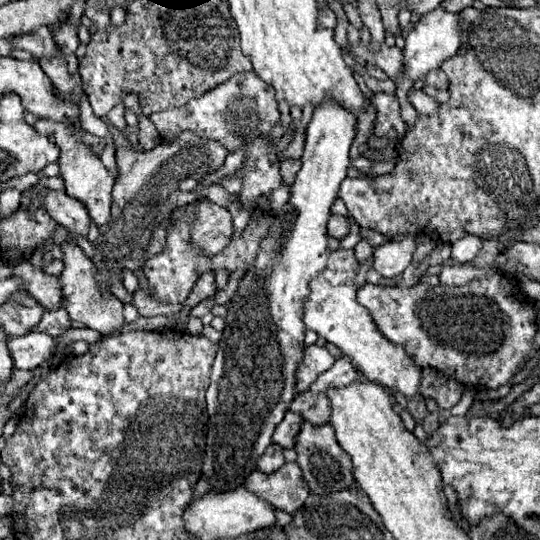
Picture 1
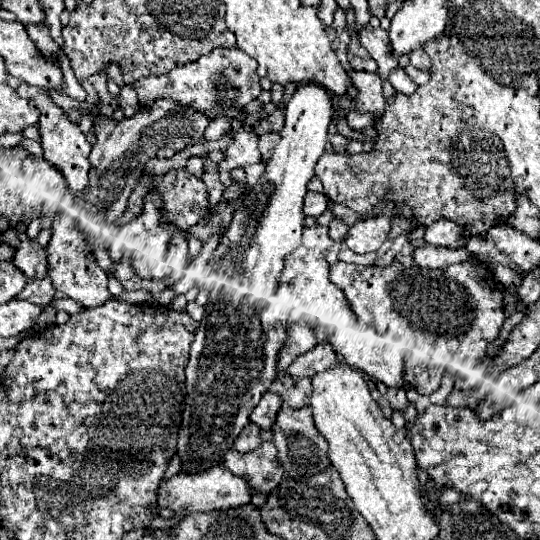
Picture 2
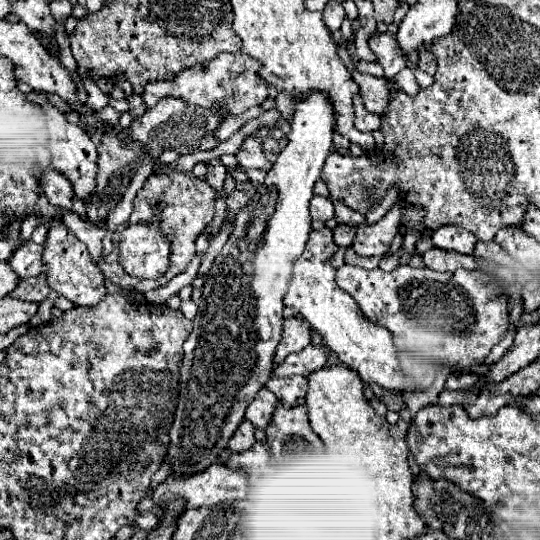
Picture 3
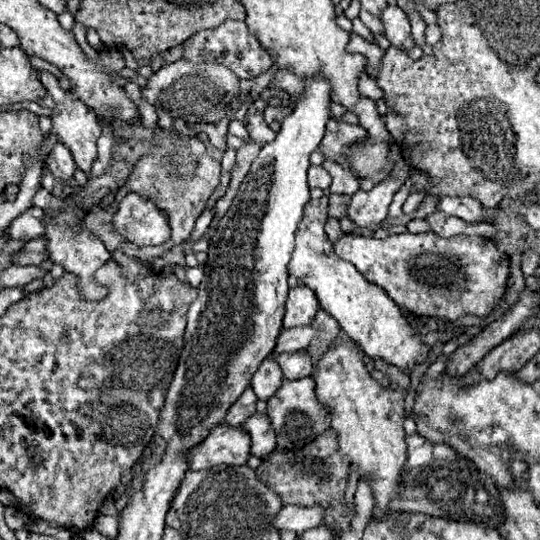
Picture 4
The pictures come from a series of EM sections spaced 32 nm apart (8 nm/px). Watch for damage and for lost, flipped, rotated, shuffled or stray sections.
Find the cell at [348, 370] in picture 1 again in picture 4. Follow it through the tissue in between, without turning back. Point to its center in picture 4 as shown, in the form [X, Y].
[297, 339]

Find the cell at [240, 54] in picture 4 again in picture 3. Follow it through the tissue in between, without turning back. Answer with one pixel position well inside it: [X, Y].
[232, 82]

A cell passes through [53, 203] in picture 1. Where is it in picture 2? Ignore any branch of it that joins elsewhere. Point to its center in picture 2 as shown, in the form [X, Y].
[45, 179]

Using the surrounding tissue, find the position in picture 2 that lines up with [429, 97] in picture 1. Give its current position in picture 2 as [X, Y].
[411, 78]

